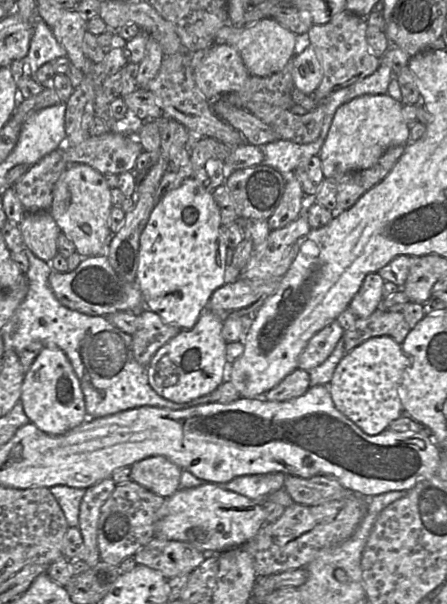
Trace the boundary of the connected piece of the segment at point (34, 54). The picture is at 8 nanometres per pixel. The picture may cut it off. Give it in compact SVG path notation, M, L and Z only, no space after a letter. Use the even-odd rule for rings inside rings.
M34 19L33 35L23 65L24 74L34 77L42 65L64 56L67 56L67 52L58 43L50 27L42 19Z

